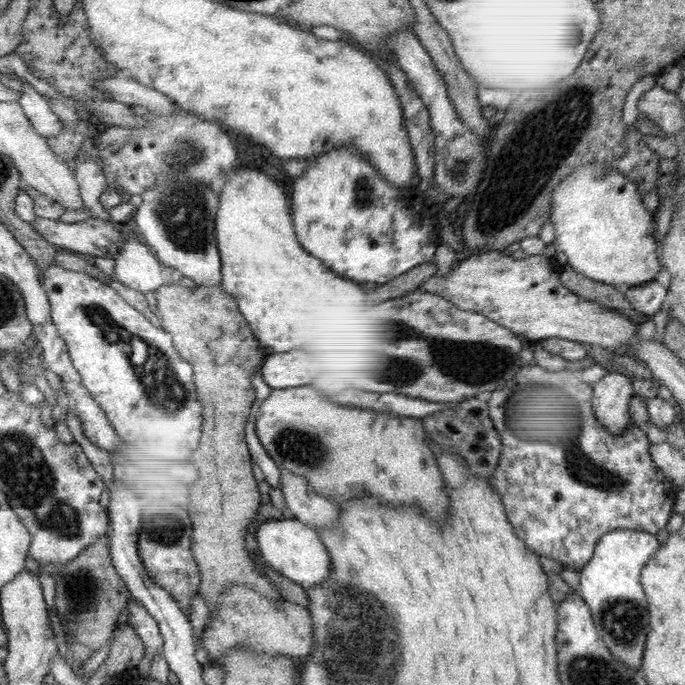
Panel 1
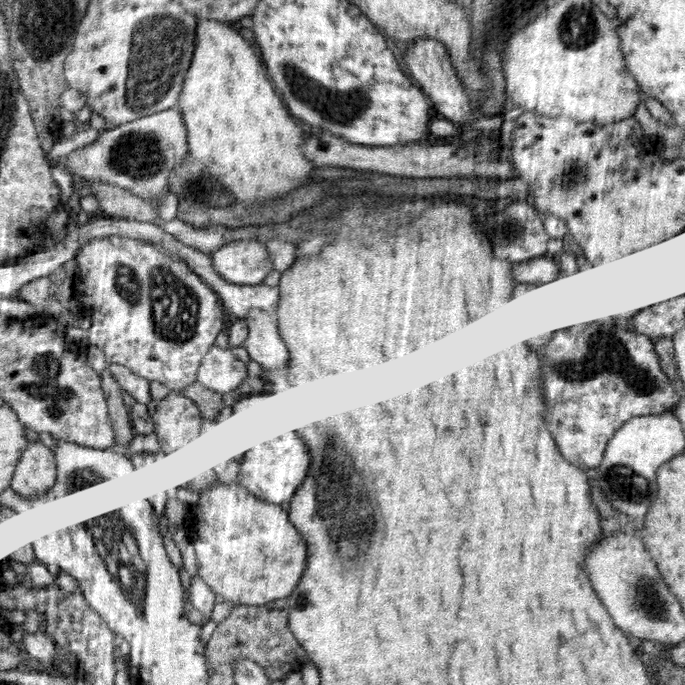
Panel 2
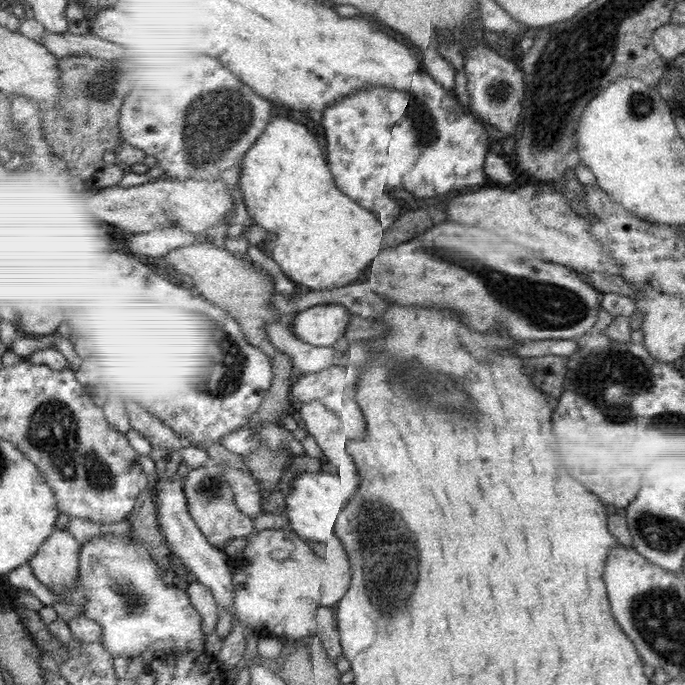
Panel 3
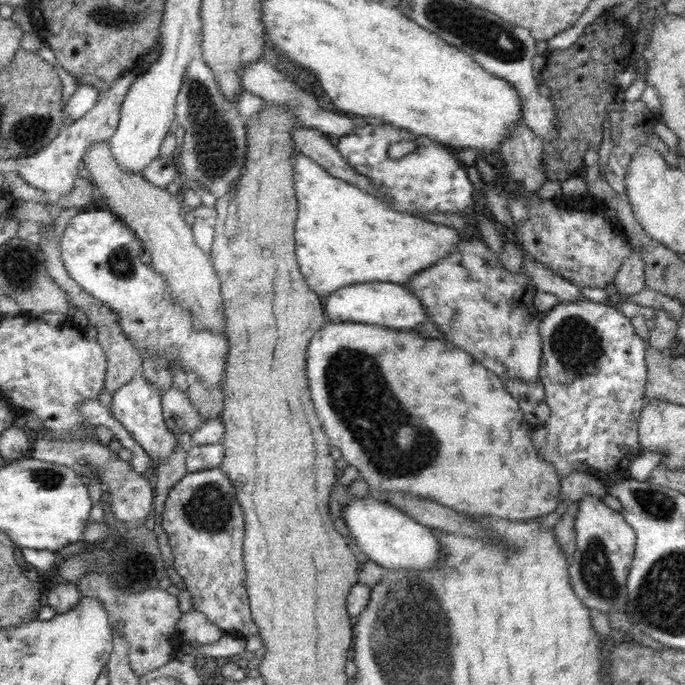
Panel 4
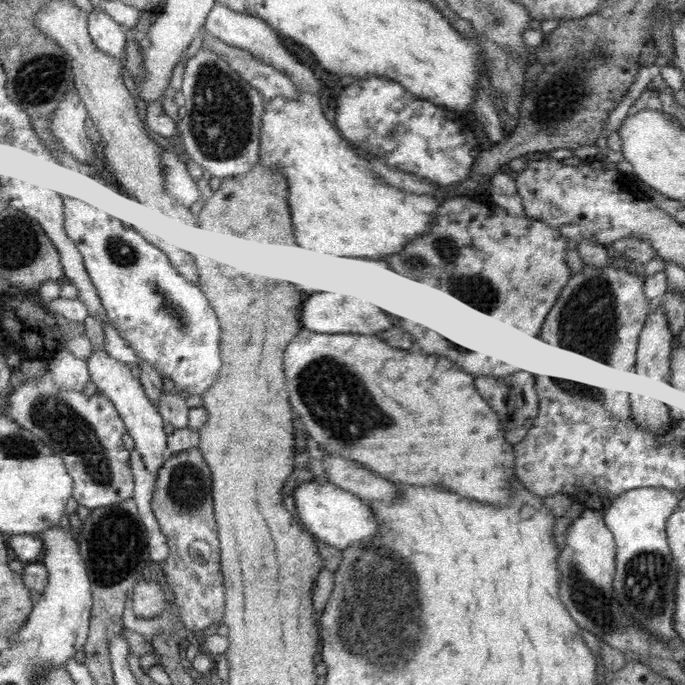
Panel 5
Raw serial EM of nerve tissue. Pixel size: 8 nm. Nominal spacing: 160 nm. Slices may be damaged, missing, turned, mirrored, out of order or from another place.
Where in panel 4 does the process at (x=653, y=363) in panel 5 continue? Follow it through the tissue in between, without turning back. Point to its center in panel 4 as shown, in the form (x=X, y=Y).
(x=673, y=431)

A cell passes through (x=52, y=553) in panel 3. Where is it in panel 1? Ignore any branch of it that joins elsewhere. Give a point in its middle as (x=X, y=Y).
(x=24, y=614)

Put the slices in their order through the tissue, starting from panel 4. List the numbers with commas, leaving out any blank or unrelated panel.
4, 5, 1, 3, 2

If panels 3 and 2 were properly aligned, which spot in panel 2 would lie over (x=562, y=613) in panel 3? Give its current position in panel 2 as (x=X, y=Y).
(x=538, y=581)

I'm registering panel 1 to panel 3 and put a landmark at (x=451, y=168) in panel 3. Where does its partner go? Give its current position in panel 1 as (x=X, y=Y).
(x=404, y=250)

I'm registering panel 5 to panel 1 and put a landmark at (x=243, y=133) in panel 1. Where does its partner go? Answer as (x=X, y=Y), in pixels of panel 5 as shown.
(x=283, y=46)

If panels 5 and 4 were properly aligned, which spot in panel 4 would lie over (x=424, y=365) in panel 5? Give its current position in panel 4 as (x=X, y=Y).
(x=439, y=355)

